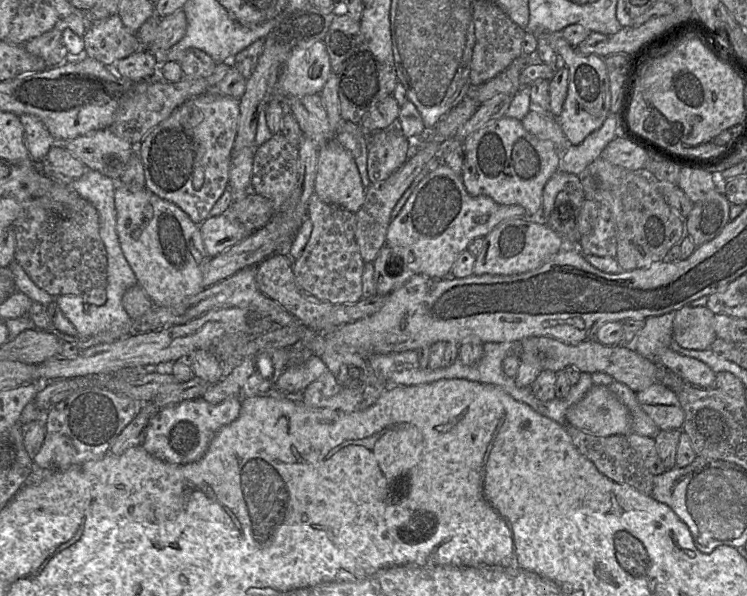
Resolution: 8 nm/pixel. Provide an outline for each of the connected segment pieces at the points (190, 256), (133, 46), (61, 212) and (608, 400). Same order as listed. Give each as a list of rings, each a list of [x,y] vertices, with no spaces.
[[[114,180],[116,232],[124,257],[138,284],[158,306],[170,307],[200,293],[203,289],[203,266],[207,255],[199,225],[177,205],[160,198],[148,189],[130,192],[120,180]]]
[[[116,13],[89,24],[83,42],[85,55],[105,66],[111,66],[141,48],[136,33],[128,30]]]
[[[69,185],[52,187],[46,195],[28,203],[14,227],[14,260],[39,288],[54,297],[76,295],[95,306],[106,302],[107,254],[100,238],[98,212],[89,201],[77,195]]]
[[[593,385],[580,401],[568,408],[566,421],[595,436],[627,435],[631,431],[631,417],[627,407],[607,386]]]

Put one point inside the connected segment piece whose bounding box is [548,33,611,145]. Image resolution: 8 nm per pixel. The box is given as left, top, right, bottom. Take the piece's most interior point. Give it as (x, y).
(587, 103)

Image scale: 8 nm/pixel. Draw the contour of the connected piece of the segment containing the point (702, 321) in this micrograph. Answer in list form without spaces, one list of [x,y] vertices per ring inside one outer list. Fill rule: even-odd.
[[[687,304],[681,307],[675,311],[673,341],[686,349],[709,349],[717,338],[714,316],[706,306],[692,307]]]

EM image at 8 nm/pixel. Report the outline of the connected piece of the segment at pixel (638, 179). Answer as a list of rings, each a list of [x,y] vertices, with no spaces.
[[[601,158],[589,164],[578,178],[585,199],[608,204],[616,226],[616,256],[621,270],[634,270],[662,261],[685,233],[685,219],[670,207],[657,189],[656,180],[643,170],[628,170]]]

